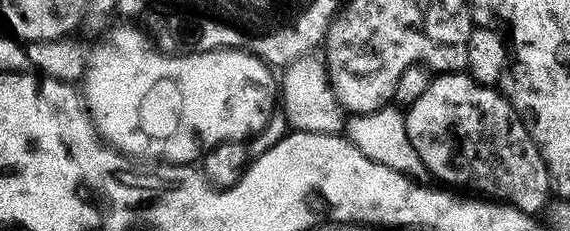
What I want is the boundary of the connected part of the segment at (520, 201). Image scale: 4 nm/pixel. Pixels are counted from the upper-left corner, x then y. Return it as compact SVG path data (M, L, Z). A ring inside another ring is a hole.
M469 72L435 76L428 91L424 91L424 95L420 95L420 99L416 99L416 103L409 106L406 113L406 134L427 172L432 177L439 177L443 186L469 191L479 198L511 205L531 215L538 215L546 204L551 204L550 172L544 163L540 147L532 139L522 117L514 110L514 105L505 92L476 83L476 79Z

